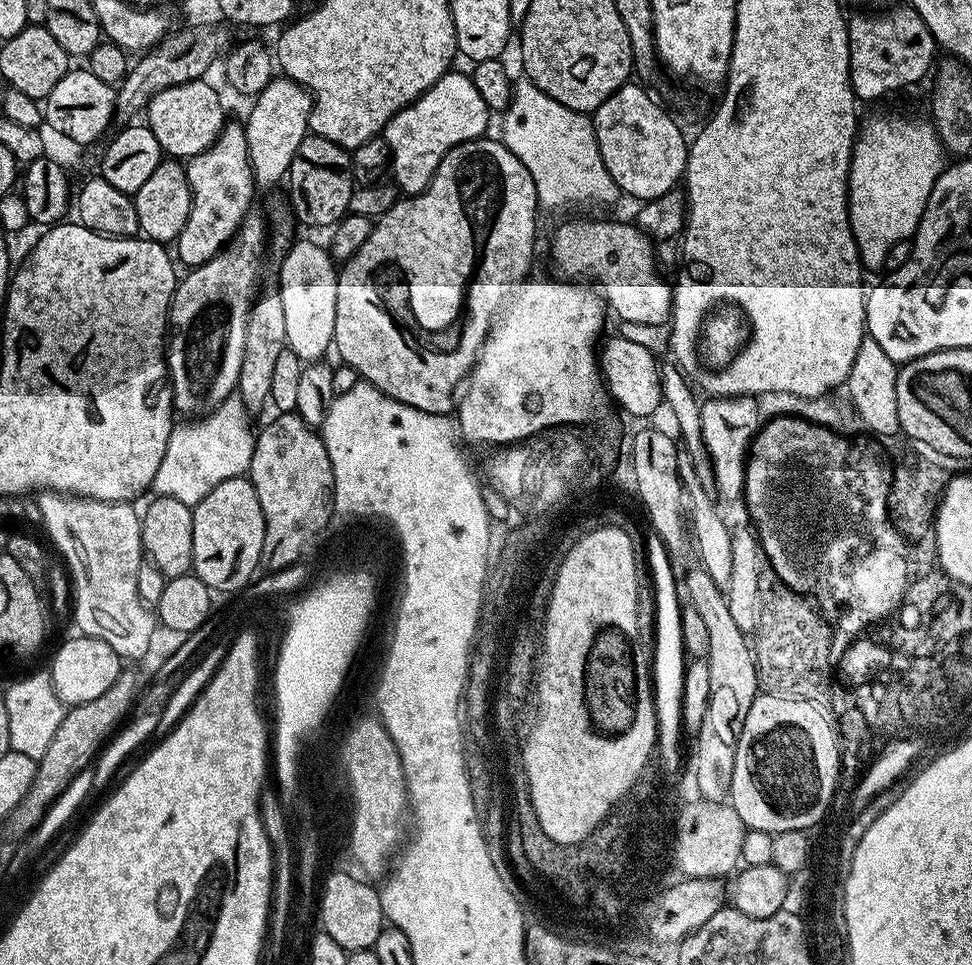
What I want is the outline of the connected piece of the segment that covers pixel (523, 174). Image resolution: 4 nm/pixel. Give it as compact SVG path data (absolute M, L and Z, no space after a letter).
M481 138L479 140L471 140L470 142L462 142L458 146L451 148L446 154L446 158L442 158L442 162L438 162L438 170L434 170L434 174L430 178L430 182L424 187L423 192L419 196L410 196L407 198L397 199L395 206L390 210L386 210L386 214L379 217L373 223L370 238L366 238L366 242L362 242L355 254L349 260L343 261L342 267L339 269L337 278L337 313L334 317L334 334L332 343L334 352L337 352L343 363L349 364L357 374L361 381L373 384L378 390L382 390L390 398L394 398L398 402L402 402L406 406L414 406L418 410L426 410L430 414L448 414L454 408L454 396L452 400L452 391L456 387L459 389L465 383L466 377L471 373L472 367L476 364L480 354L480 348L484 345L484 339L488 337L488 331L491 330L494 321L497 319L498 313L501 311L502 305L509 299L510 293L529 275L528 272L532 268L532 255L536 252L536 212L538 213L538 201L536 198L536 187L534 186L534 178L530 178L530 170L526 170L526 166L522 166L522 162L518 162L518 158L512 153L503 142L499 139L488 140L489 138Z

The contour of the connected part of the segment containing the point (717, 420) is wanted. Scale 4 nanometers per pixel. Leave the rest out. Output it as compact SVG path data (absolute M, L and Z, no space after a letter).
M718 396L708 398L700 404L702 438L712 460L716 487L721 493L739 493L744 486L744 469L752 437L761 427L756 400L751 396Z

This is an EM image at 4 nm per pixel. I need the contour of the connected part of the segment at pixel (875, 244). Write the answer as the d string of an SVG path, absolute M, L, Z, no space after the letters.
M872 116L863 121L852 146L848 170L848 221L856 239L860 263L865 269L884 268L890 246L903 240L911 241L926 210L930 190L946 167L946 151L931 123L923 124L912 116Z

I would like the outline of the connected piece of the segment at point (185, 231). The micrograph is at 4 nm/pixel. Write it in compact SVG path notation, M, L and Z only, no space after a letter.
M225 123L215 142L201 153L187 161L188 185L192 191L190 218L186 218L186 226L182 226L180 237L174 241L174 252L179 263L189 269L199 264L210 262L219 254L233 234L240 229L240 223L250 214L248 208L252 204L252 188L254 177L248 143L244 133L244 124Z

